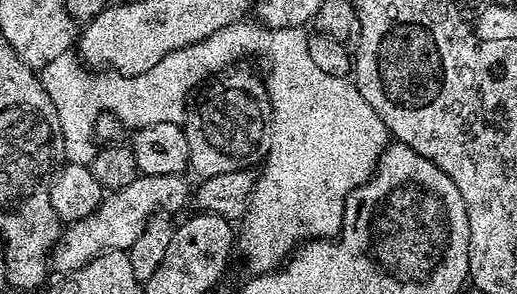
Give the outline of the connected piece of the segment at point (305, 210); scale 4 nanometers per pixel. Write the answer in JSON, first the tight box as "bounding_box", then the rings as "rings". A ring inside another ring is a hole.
{"bounding_box":[38,19,386,274],"rings":[[[241,19],[233,25],[222,27],[222,31],[214,31],[214,35],[206,35],[206,39],[198,43],[170,51],[170,55],[158,59],[150,71],[133,77],[124,77],[115,71],[93,71],[72,51],[59,55],[58,59],[46,63],[39,70],[38,76],[46,95],[50,95],[50,103],[54,103],[54,111],[58,111],[58,123],[62,127],[64,140],[64,161],[70,165],[91,166],[98,148],[97,142],[92,142],[92,137],[97,136],[96,121],[99,117],[116,116],[122,124],[129,125],[132,131],[145,129],[154,123],[180,125],[182,106],[209,77],[225,72],[236,63],[231,61],[238,60],[243,53],[264,56],[268,64],[266,105],[270,110],[270,120],[266,125],[266,152],[263,154],[264,170],[259,170],[256,186],[248,200],[248,209],[238,222],[238,236],[234,245],[238,253],[244,256],[249,274],[273,272],[301,243],[313,239],[332,239],[339,234],[344,200],[351,189],[363,185],[372,176],[376,160],[386,148],[386,130],[374,107],[362,99],[348,77],[326,75],[326,71],[320,70],[310,60],[309,34],[304,32],[303,28],[294,27],[265,29],[253,20]]]}

